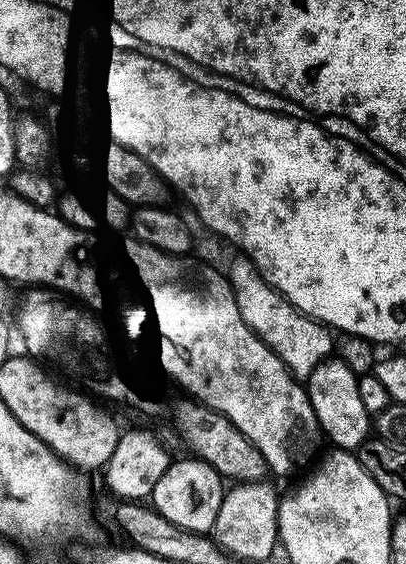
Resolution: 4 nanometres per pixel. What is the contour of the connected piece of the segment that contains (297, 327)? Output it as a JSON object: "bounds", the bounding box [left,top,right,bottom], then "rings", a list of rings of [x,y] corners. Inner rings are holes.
{"bounds":[227,255,334,379],"rings":[[[241,255],[238,258],[227,269],[227,276],[233,286],[235,303],[239,303],[239,315],[243,315],[247,327],[251,327],[254,335],[289,368],[294,377],[307,379],[311,371],[334,352],[334,334],[320,321],[300,313],[284,295],[271,288],[248,257]]]}

